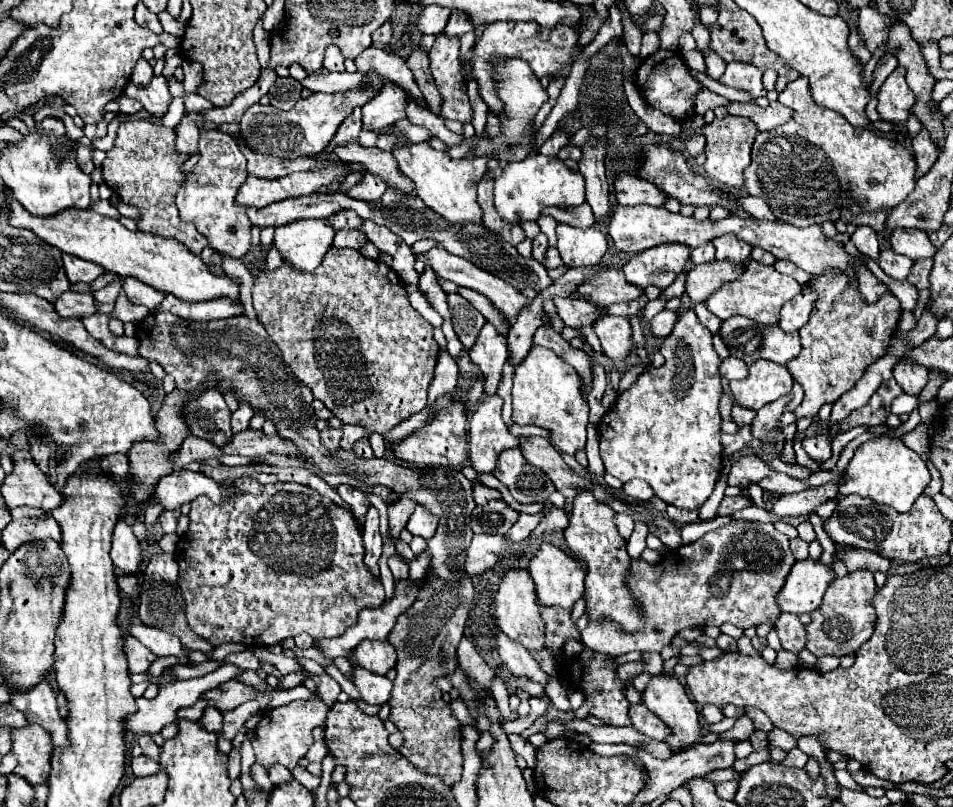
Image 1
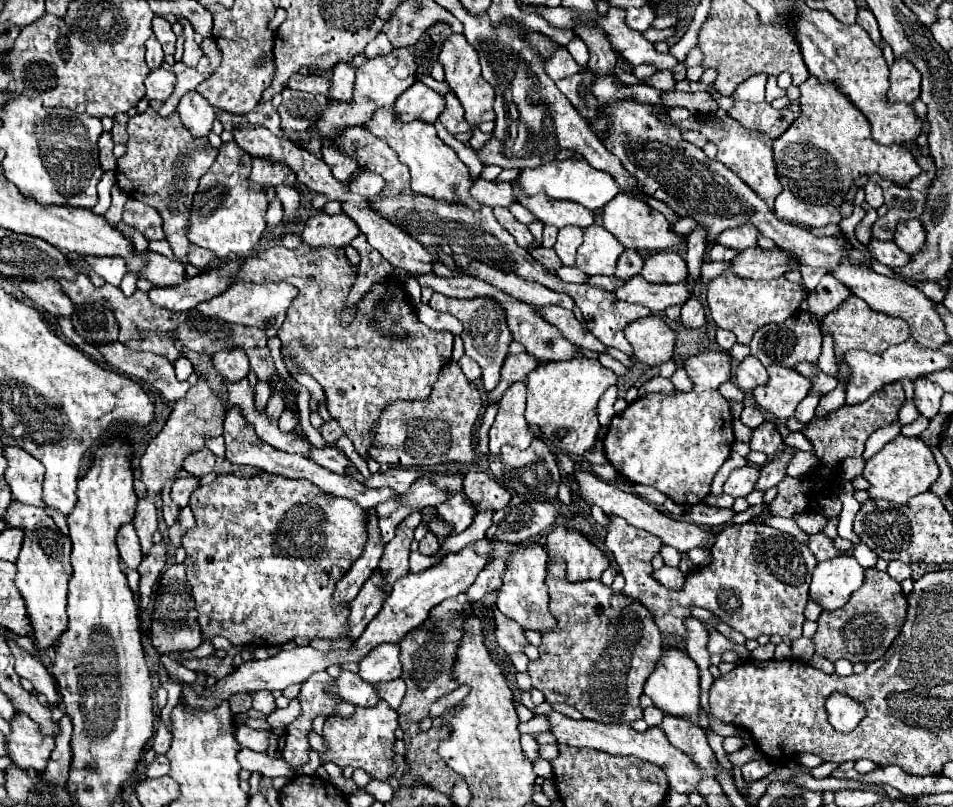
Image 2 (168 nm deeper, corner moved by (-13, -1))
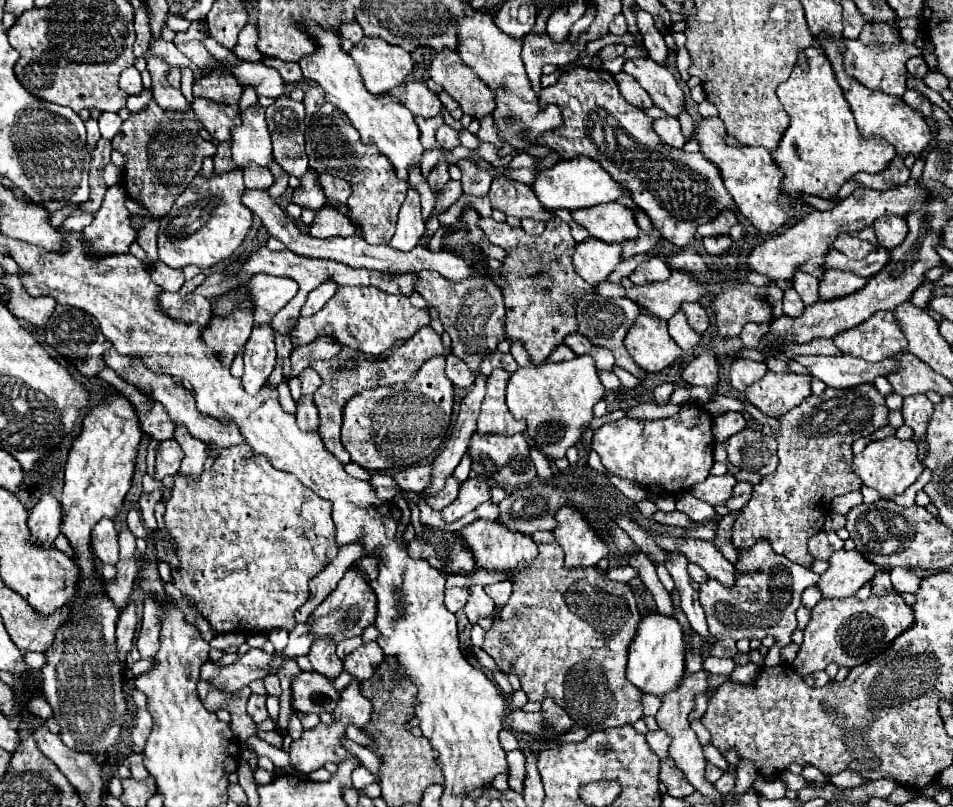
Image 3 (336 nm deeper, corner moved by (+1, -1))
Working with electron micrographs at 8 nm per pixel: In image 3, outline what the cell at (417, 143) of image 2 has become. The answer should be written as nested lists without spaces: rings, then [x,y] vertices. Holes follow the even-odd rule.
[[[308,21],[306,31],[316,39],[318,51],[302,57],[302,61],[300,61],[304,79],[316,81],[326,91],[326,99],[332,105],[336,105],[340,111],[346,113],[352,127],[360,133],[362,143],[376,145],[378,151],[384,157],[388,157],[388,161],[394,165],[396,177],[402,181],[408,181],[410,165],[420,163],[422,155],[424,155],[424,147],[418,139],[418,125],[414,121],[414,115],[398,99],[394,99],[390,95],[374,97],[364,89],[362,77],[358,73],[354,61],[350,59],[348,53],[344,53],[340,49],[340,39],[334,33],[320,29],[314,21]]]

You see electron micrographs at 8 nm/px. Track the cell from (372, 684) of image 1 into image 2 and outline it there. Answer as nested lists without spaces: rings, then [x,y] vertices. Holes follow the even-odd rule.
[[[342,671],[334,679],[334,683],[328,689],[328,693],[332,693],[340,701],[352,703],[356,707],[372,707],[372,705],[376,705],[380,701],[374,685],[362,681],[358,677],[358,673],[350,673],[350,671]]]

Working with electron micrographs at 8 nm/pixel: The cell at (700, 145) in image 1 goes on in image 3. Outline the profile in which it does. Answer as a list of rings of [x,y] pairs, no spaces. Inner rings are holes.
[[[664,117],[664,119],[656,119],[654,121],[654,131],[662,137],[664,143],[676,147],[676,149],[682,149],[682,145],[686,143],[686,137],[682,135],[682,129],[680,129],[680,123],[678,119],[674,117]]]

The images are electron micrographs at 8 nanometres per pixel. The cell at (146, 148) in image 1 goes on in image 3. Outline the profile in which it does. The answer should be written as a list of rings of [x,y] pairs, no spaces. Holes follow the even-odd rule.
[[[150,101],[144,111],[132,113],[122,123],[118,135],[112,139],[114,149],[118,149],[128,161],[122,169],[126,195],[140,203],[144,209],[148,209],[148,213],[156,221],[170,213],[170,207],[174,205],[178,195],[190,185],[194,175],[202,169],[202,161],[216,153],[216,145],[212,141],[204,141],[198,135],[200,129],[202,125],[192,111],[164,111],[156,105],[156,101]],[[170,133],[172,137],[168,137]]]

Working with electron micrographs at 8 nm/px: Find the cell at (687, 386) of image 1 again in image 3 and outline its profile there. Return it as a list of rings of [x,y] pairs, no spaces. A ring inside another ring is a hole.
[[[686,401],[680,411],[666,419],[630,419],[622,417],[604,423],[594,431],[592,449],[600,455],[602,465],[610,475],[638,483],[648,493],[658,497],[682,497],[692,485],[704,481],[714,465],[714,417],[696,401]]]

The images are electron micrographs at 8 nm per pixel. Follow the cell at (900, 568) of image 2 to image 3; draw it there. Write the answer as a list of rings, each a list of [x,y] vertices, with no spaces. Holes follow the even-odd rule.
[[[890,569],[890,581],[892,581],[892,587],[894,591],[898,593],[916,593],[918,591],[918,585],[920,585],[920,577],[916,577],[912,571],[908,569]]]

